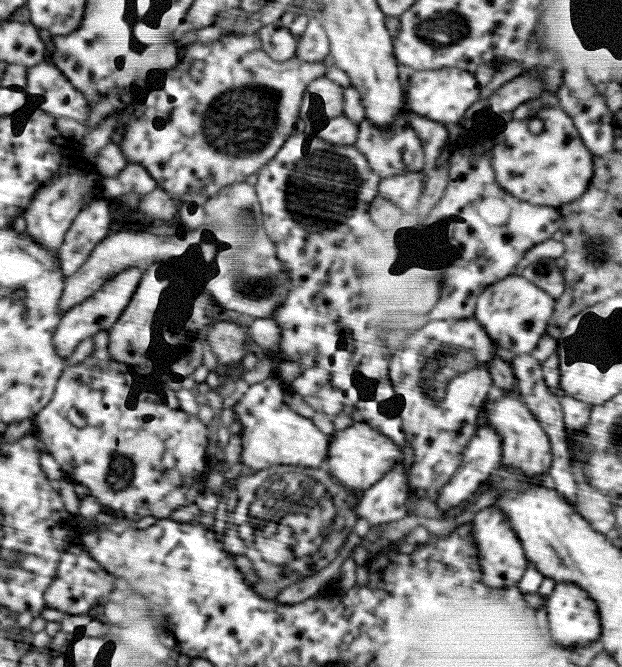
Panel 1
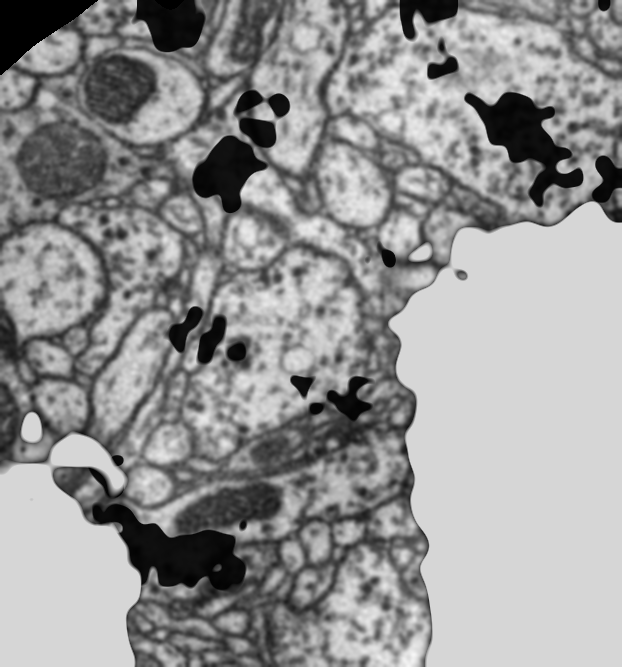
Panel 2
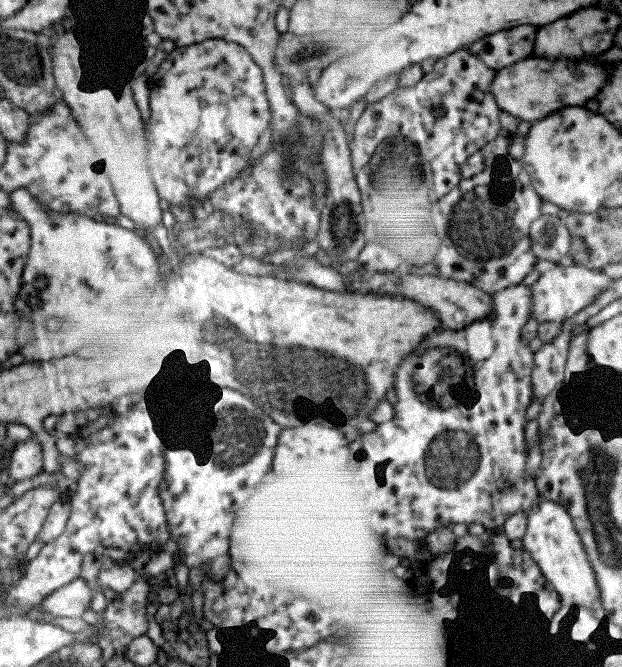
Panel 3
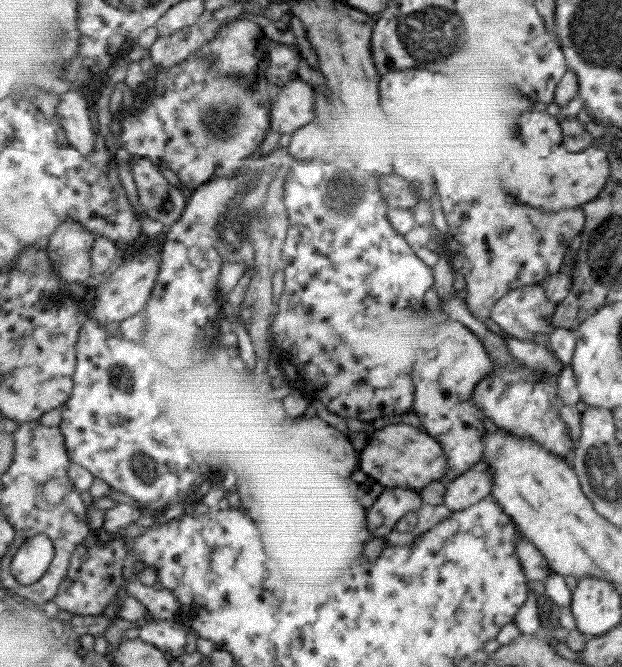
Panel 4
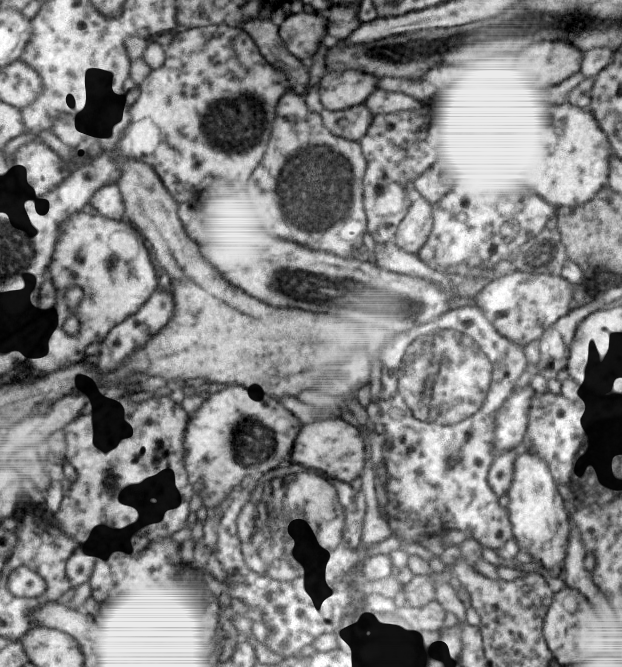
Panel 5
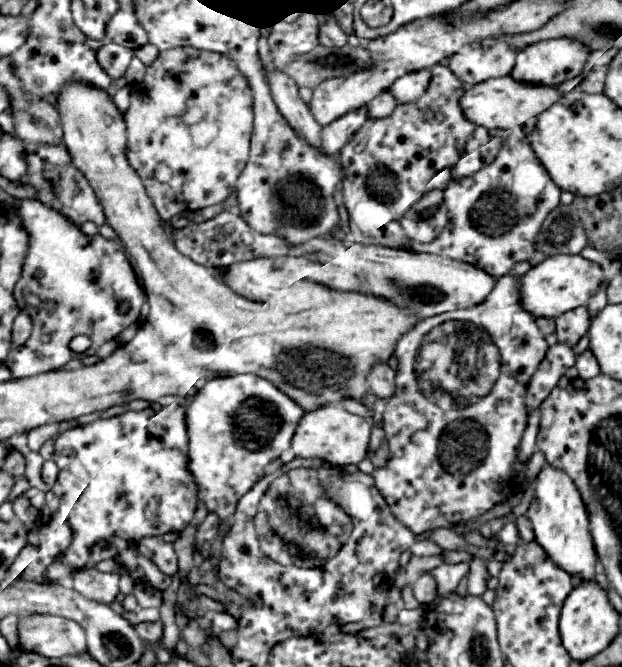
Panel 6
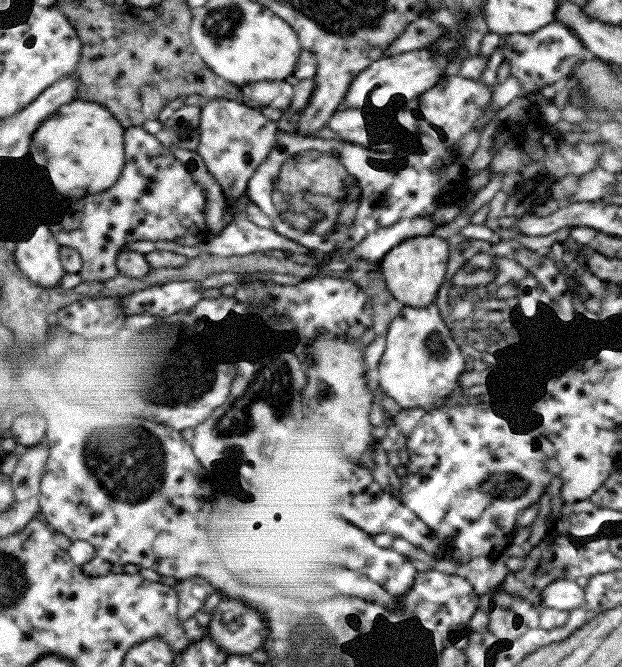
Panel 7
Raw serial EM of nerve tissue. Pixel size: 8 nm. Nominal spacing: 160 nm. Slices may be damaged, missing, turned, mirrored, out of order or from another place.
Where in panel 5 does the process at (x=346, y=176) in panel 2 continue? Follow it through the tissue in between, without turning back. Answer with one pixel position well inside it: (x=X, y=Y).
(x=333, y=449)

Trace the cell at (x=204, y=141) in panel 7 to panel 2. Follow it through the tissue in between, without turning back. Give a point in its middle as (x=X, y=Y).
(x=181, y=212)

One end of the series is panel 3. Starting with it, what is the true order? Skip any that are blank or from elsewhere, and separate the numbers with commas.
3, 6, 5, 7, 1, 4, 2

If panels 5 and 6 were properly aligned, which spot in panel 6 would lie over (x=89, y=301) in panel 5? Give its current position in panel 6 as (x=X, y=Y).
(x=74, y=314)

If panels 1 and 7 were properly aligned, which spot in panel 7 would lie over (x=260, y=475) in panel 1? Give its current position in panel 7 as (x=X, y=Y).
(x=461, y=345)

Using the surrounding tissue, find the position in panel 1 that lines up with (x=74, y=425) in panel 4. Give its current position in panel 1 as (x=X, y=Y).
(x=55, y=425)

